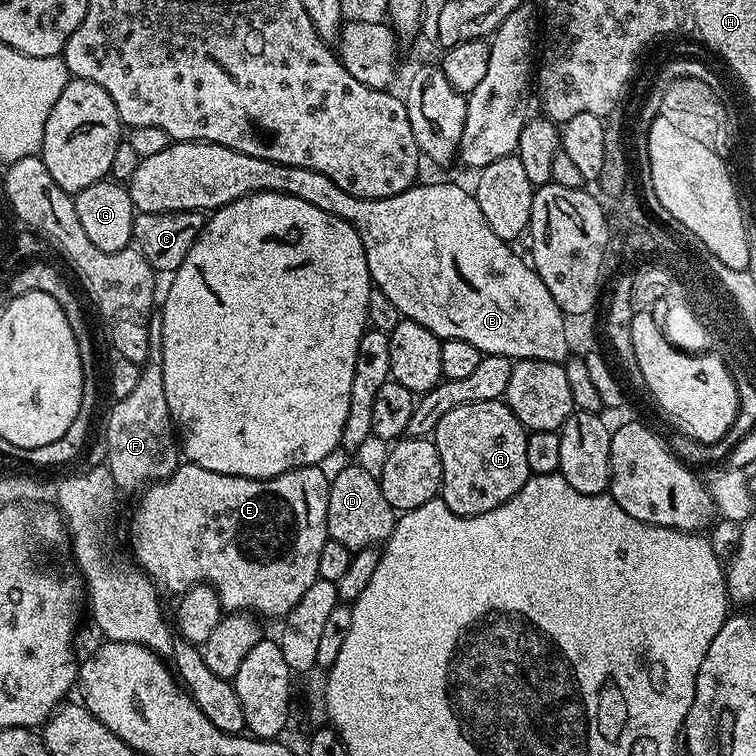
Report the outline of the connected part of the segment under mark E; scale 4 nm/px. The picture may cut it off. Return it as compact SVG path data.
M184 462L177 467L165 480L157 480L143 489L140 501L132 512L132 521L128 524L128 532L132 535L132 552L135 563L148 573L149 580L153 584L164 588L168 592L183 594L196 584L208 584L216 591L220 599L221 609L233 612L247 612L257 617L276 616L283 618L287 612L298 606L298 598L314 586L318 579L318 554L322 554L322 546L328 541L328 523L326 522L326 510L328 509L328 485L330 483L329 473L324 473L323 467L315 464L304 464L301 468L291 468L288 472L278 474L274 478L259 480L258 478L242 478L230 474L218 474L214 470L206 470L202 466L191 462Z

